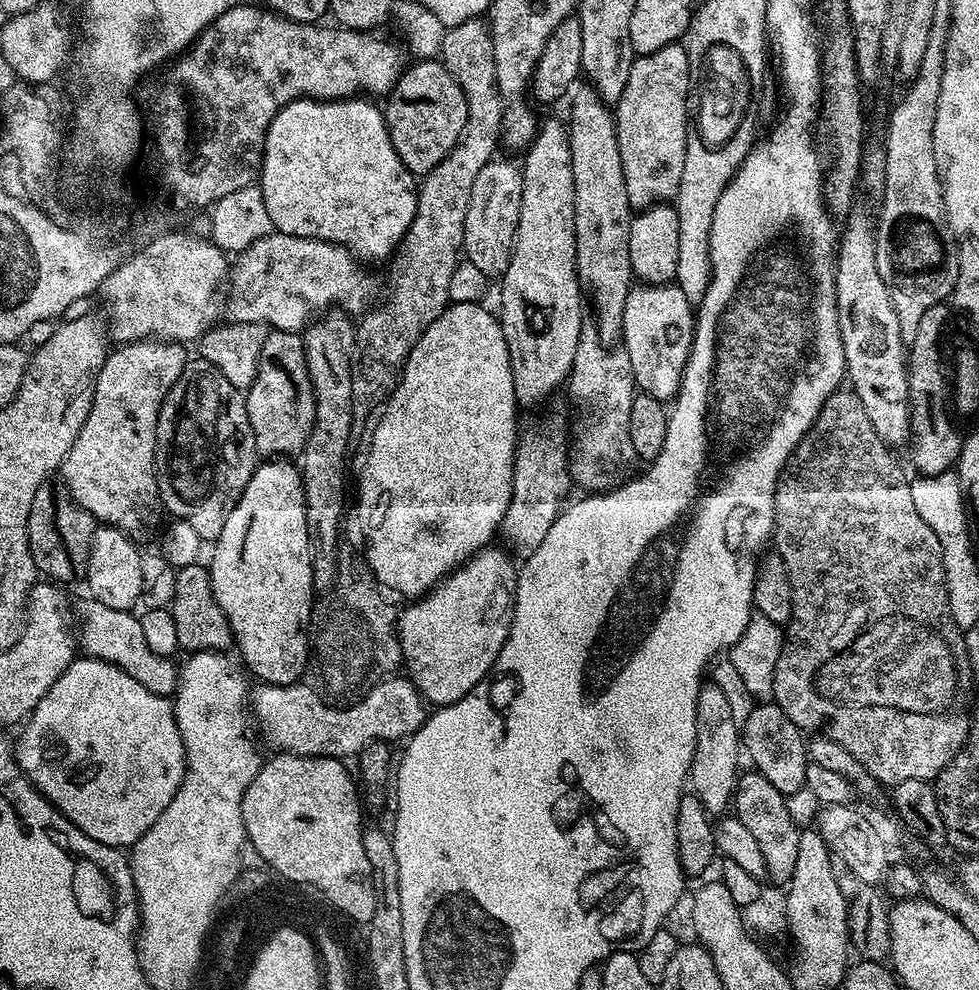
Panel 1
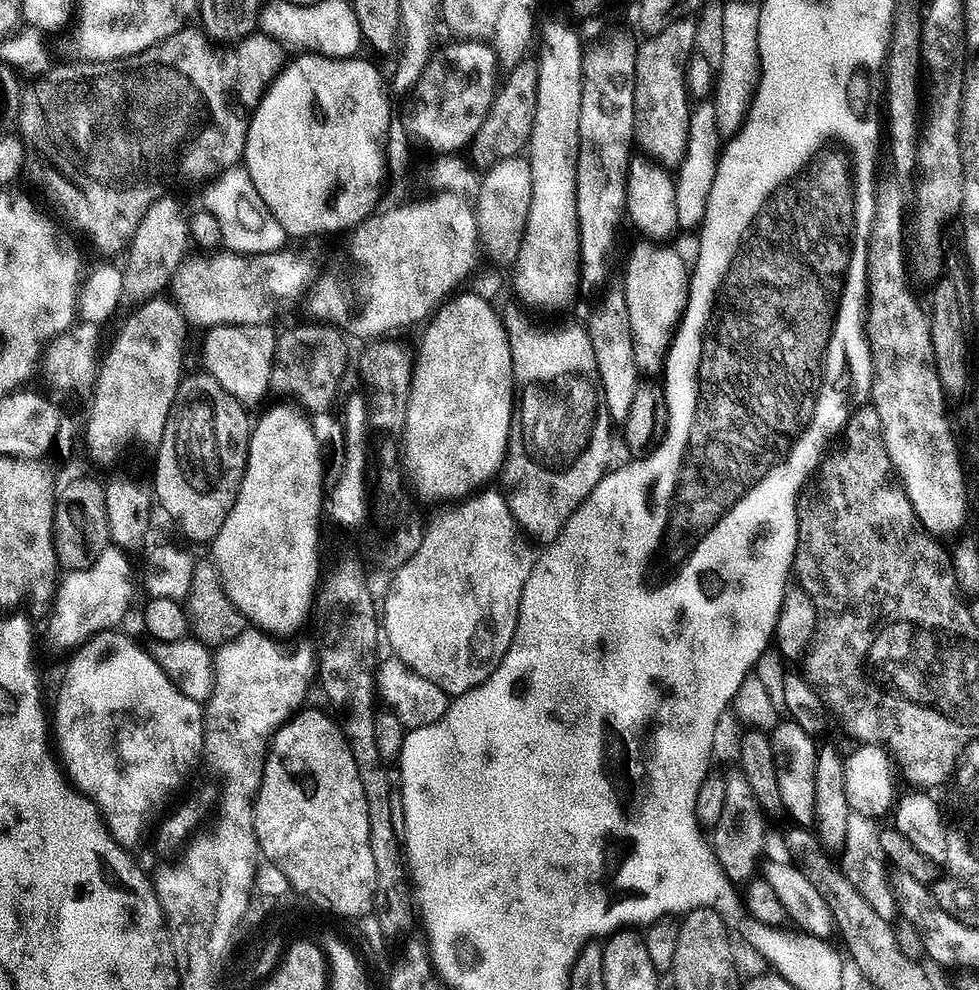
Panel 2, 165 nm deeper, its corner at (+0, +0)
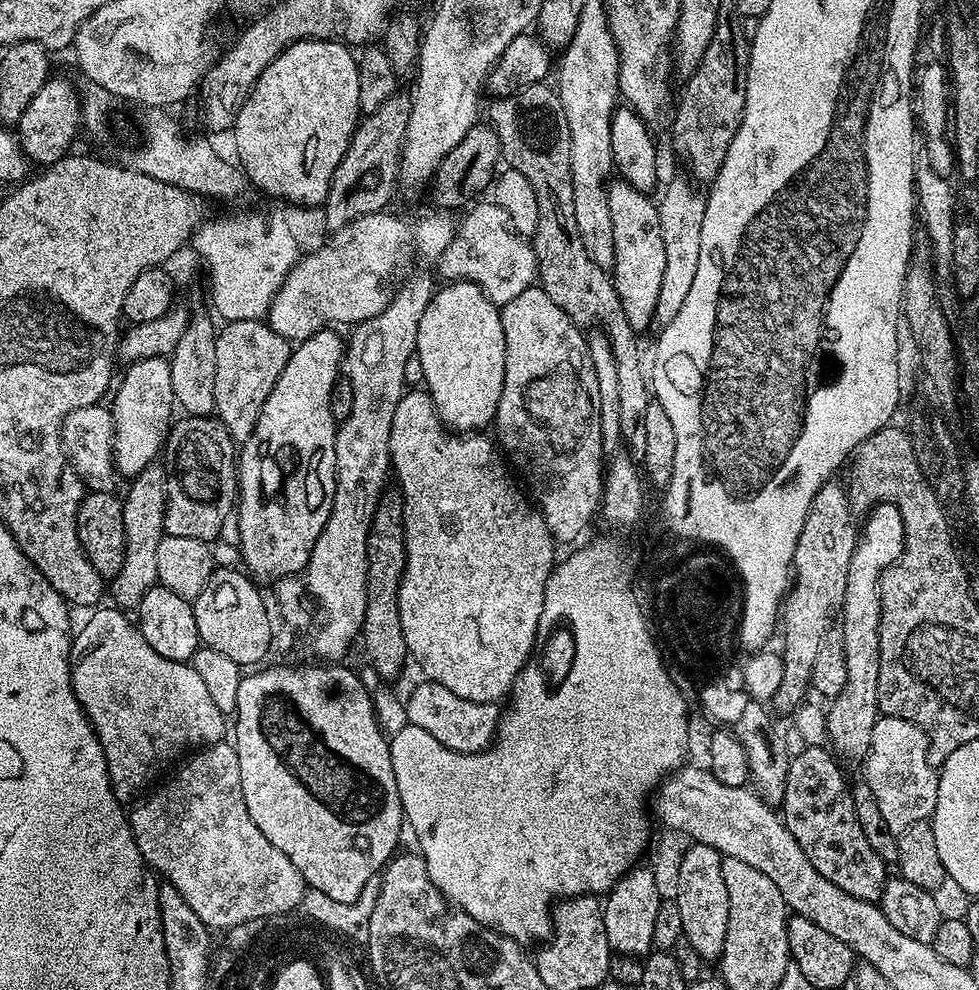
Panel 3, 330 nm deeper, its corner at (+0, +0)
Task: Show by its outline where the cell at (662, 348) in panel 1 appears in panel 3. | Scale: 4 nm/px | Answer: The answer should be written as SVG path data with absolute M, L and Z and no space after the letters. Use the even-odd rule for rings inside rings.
M619 178L608 184L616 255L614 283L622 310L638 334L643 333L648 323L653 323L658 306L658 290L662 290L662 274L666 271L666 249L662 242L662 226L658 222L658 204L652 198Z

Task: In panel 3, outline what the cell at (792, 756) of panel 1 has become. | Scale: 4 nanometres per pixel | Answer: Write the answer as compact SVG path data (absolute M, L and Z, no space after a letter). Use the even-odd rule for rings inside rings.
M801 747L801 752L791 757L789 773L786 774L785 796L782 803L782 819L785 826L794 834L794 842L802 846L802 854L810 858L810 866L822 874L822 878L830 878L834 886L846 890L846 894L854 894L859 900L879 901L886 883L886 865L878 854L874 854L870 842L866 842L866 834L862 834L862 826L858 826L858 814L854 814L854 798L849 781L844 781L840 773L837 757L827 747Z

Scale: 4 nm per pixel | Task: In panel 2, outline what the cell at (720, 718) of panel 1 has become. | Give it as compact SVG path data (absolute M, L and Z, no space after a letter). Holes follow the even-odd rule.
M735 774L732 777L729 775L724 785L726 786L726 803L722 806L722 818L718 818L718 822L710 828L712 852L718 858L720 868L728 880L748 882L757 875L762 864L760 855L764 852L764 814L766 812L743 775Z

